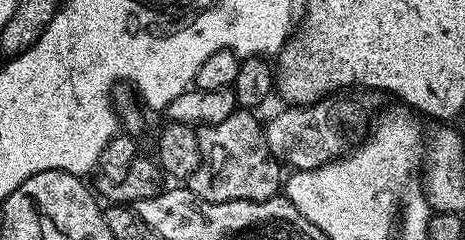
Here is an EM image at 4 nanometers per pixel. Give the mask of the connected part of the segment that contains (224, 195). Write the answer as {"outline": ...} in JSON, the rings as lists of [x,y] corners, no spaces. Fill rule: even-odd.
{"outline":[[[238,109],[227,117],[227,121],[221,121],[219,125],[202,127],[197,131],[199,141],[199,153],[201,164],[199,169],[187,181],[187,185],[203,201],[222,203],[223,201],[267,201],[278,198],[283,187],[282,164],[267,149],[267,141],[263,130],[262,120],[257,120],[252,110]]]}

